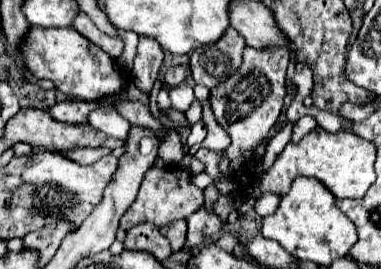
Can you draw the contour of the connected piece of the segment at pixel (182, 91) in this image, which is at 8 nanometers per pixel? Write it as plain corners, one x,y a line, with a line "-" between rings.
178,85
170,89
170,101
172,101
172,109
178,109
182,113
186,113
190,109
190,105
194,103
194,91
190,85

